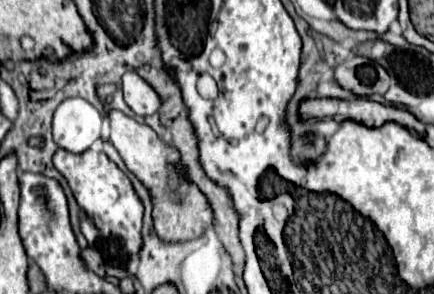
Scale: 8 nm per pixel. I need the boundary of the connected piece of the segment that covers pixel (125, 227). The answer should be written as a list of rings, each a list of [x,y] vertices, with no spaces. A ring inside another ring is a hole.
[[[58,149],[54,155],[54,167],[66,177],[78,205],[92,217],[100,231],[100,243],[106,245],[104,259],[108,261],[126,261],[130,253],[138,253],[142,239],[142,213],[144,207],[138,199],[138,195],[132,189],[130,179],[104,155],[96,153],[94,149],[86,149],[84,153],[70,153],[66,149]],[[110,241],[118,243],[116,247],[108,247]]]

